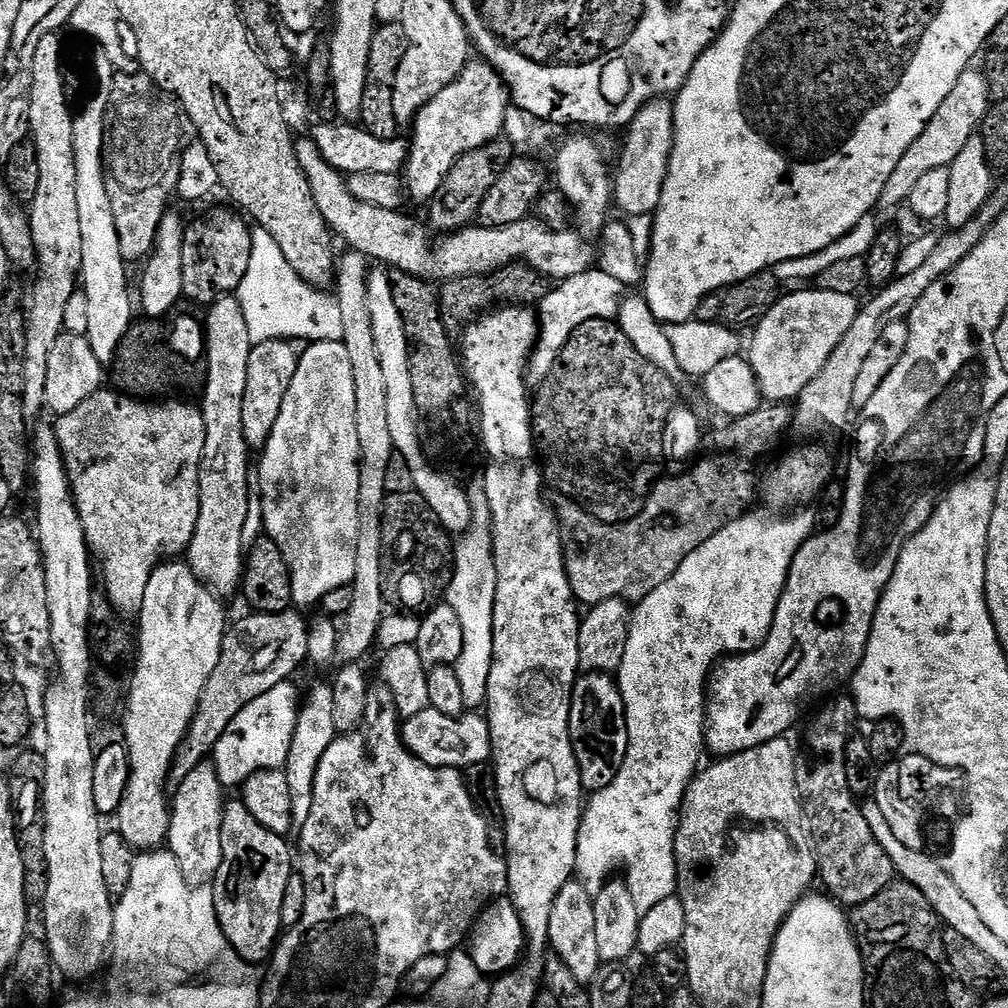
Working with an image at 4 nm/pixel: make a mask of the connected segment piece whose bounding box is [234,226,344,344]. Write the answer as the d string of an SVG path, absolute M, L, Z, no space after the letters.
M259 226L252 228L253 250L250 255L250 266L246 270L246 276L235 290L237 302L242 306L242 314L246 318L246 330L250 332L253 344L270 342L271 340L287 340L297 342L315 342L317 340L343 340L342 330L342 310L340 301L335 295L327 291L313 288L302 279L299 274L292 269L290 262L282 254L278 242L266 234Z

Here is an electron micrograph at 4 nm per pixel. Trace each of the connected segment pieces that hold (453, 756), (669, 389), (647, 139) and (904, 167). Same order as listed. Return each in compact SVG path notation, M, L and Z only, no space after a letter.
M428 707L422 714L414 714L414 718L403 721L400 737L408 752L431 768L463 770L475 764L487 764L492 758L492 739L483 715L447 716Z
M611 320L582 322L582 326L578 326L578 330L574 330L574 334L570 334L570 342L566 342L566 346L558 354L558 358L554 362L554 370L550 370L550 374L535 389L530 400L532 442L536 446L538 463L545 481L551 487L553 484L559 495L570 498L579 508L586 509L590 515L597 517L604 524L624 524L626 521L632 520L644 509L644 503L648 501L648 496L652 493L652 485L661 479L660 464L665 463L664 431L673 408L678 404L676 388L678 388L677 381L672 380L662 370L658 370L658 366L654 366L654 362L646 362L646 358L642 358L642 354L638 354L638 350L634 350L634 346L630 346L630 338L626 338L626 334L622 334L619 323Z
M668 98L651 100L646 106L638 110L638 114L628 123L626 135L628 141L620 152L620 161L614 166L614 183L612 194L615 207L620 207L625 212L625 217L652 216L658 202L662 198L662 186L666 182L666 170L670 166L670 154L674 150L674 114L672 113L673 101Z
M983 71L964 72L962 78L958 78L958 82L954 82L954 90L950 90L946 102L942 102L942 106L938 106L938 114L934 114L934 118L930 118L926 130L922 130L922 134L918 134L918 138L914 138L914 146L910 146L910 150L906 150L906 154L902 154L902 162L898 162L898 166L894 166L894 174L890 174L890 178L886 178L886 186L880 195L879 207L881 209L896 208L899 204L901 207L910 198L910 190L914 190L916 183L925 176L926 170L938 170L952 164L954 158L958 158L958 154L962 151L962 146L966 146L966 142L970 142L970 138L977 135L989 107L988 84Z

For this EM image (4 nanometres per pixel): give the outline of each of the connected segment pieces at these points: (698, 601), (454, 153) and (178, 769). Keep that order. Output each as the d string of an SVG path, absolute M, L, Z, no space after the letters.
M796 510L791 514L768 514L772 516L745 514L737 520L730 520L726 526L722 526L722 530L718 530L714 534L714 538L706 538L706 542L702 542L702 546L698 546L698 550L694 550L694 554L687 556L682 562L682 566L678 566L678 570L674 570L674 574L670 574L670 578L666 578L666 582L662 582L662 586L658 586L658 590L646 594L643 600L631 609L628 621L628 637L626 638L626 654L622 654L622 662L618 669L618 683L622 694L622 702L624 703L626 726L628 727L626 762L622 762L622 770L618 770L618 778L614 778L614 782L610 782L610 786L591 793L580 817L575 875L589 889L595 890L602 887L605 880L615 873L612 871L621 864L628 871L626 879L630 886L630 894L634 894L634 906L638 906L640 913L643 914L657 906L658 902L677 895L676 855L674 854L676 826L680 822L680 808L684 805L684 795L688 789L688 784L701 767L700 755L705 755L706 752L704 721L706 719L706 689L710 683L710 673L717 661L729 654L756 651L756 647L770 634L772 623L776 617L776 607L782 598L786 578L792 569L794 554L798 554L800 547L808 541L808 537L813 535L818 528L815 514L804 511L808 510Z
M469 59L458 78L454 78L454 82L450 82L450 86L446 86L446 90L435 96L416 116L411 129L408 162L402 169L407 195L409 192L416 200L431 201L446 174L450 174L450 166L454 166L462 154L486 146L486 142L503 133L508 107L510 93L504 87L504 79L483 59Z
M299 611L247 614L248 616L242 617L233 628L231 625L225 631L218 666L214 666L214 674L210 674L206 690L202 690L198 710L190 722L188 733L180 743L180 749L176 751L170 777L173 785L183 782L190 770L194 770L211 757L218 738L226 734L226 726L230 726L230 722L238 718L243 708L250 706L254 698L262 698L266 690L274 690L274 686L291 681L292 675L306 664L310 624L296 612Z

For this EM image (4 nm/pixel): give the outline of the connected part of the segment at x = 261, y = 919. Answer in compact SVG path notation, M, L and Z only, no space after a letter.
M229 799L225 803L222 866L210 887L222 934L226 934L230 946L249 964L263 965L282 935L282 898L286 898L286 882L290 882L294 874L294 852L288 849L288 842L285 837L266 830L266 826L246 810L243 799Z

